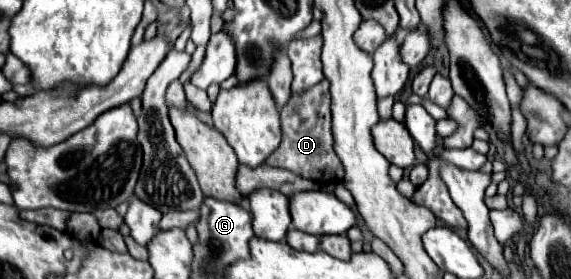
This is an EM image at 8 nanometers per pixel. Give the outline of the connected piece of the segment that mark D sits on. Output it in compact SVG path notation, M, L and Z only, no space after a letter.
M329 81L305 89L303 93L291 93L289 103L281 109L281 131L283 139L277 151L267 159L267 165L287 169L305 179L313 179L319 183L339 183L343 179L343 165L333 151L331 143L331 115L329 115Z

